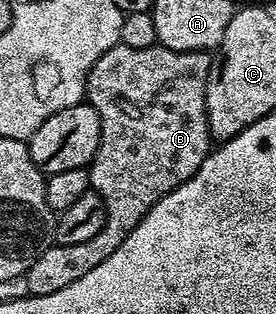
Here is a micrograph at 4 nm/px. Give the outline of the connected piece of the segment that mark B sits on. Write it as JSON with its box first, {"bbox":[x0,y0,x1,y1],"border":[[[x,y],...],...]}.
{"bbox":[24,45,212,296],"border":[[[117,45],[104,52],[96,64],[92,64],[92,72],[88,72],[85,101],[100,116],[100,144],[96,156],[88,167],[90,171],[90,189],[96,191],[104,200],[106,219],[104,228],[92,236],[92,240],[84,240],[84,244],[68,244],[49,246],[28,268],[24,277],[28,280],[30,294],[48,296],[52,292],[60,292],[60,288],[68,288],[80,276],[92,272],[103,260],[108,260],[124,240],[128,240],[128,232],[148,216],[148,212],[168,192],[180,188],[204,164],[210,155],[212,139],[206,115],[206,81],[210,71],[211,55],[205,50],[173,50],[167,46],[156,45],[152,48],[128,48]]]}

